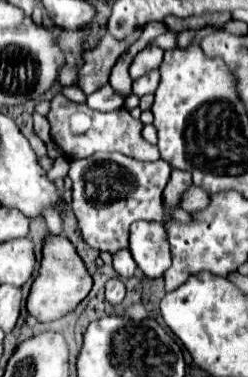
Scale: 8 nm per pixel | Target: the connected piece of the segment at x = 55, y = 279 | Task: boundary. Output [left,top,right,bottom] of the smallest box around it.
[26,236,92,322]

